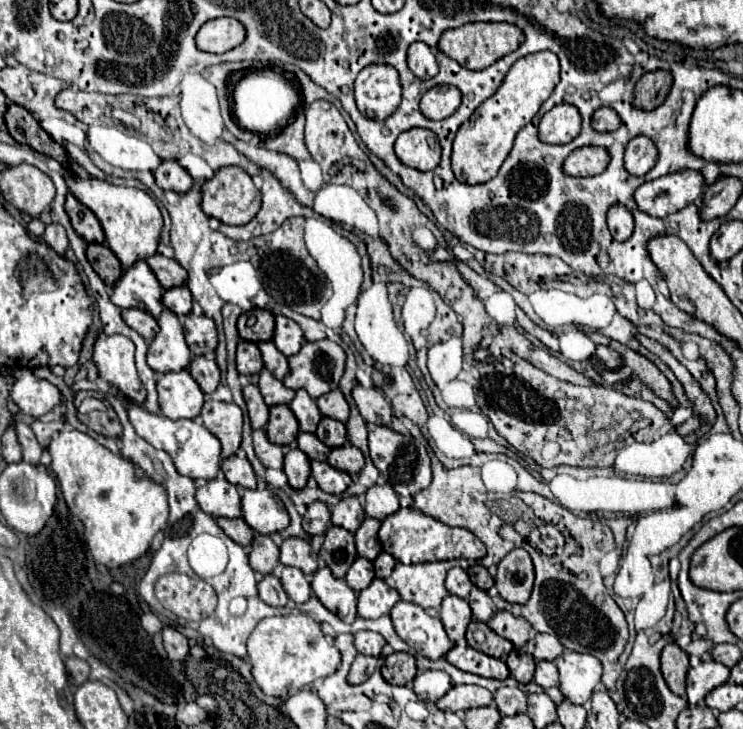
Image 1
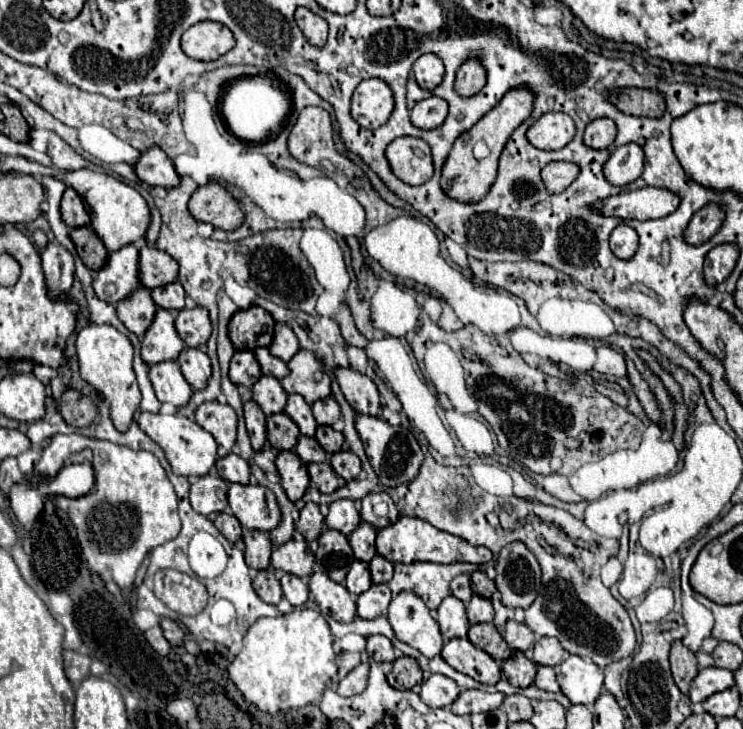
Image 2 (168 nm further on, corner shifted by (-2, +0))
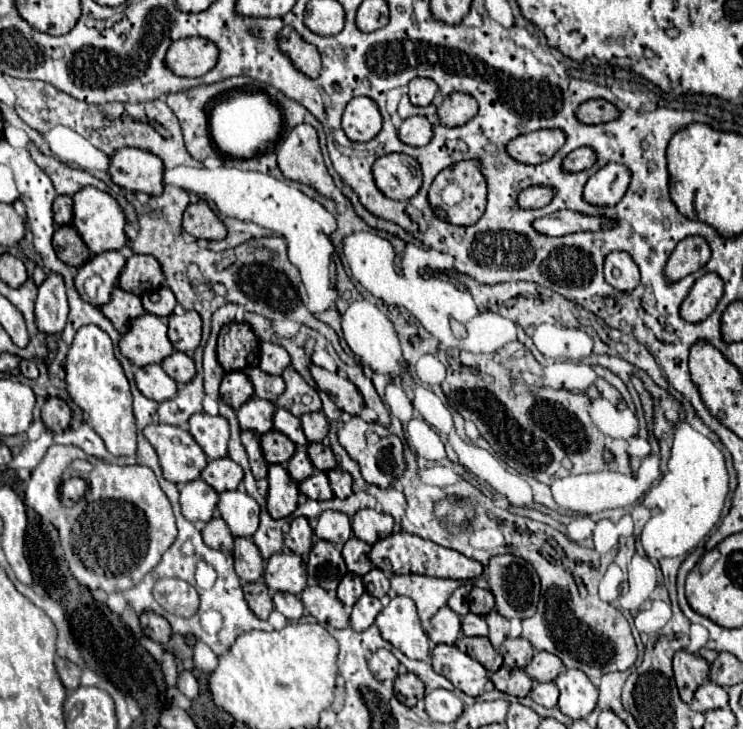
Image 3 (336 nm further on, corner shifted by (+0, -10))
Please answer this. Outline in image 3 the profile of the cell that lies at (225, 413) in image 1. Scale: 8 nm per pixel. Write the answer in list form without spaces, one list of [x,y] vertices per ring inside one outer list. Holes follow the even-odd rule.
[[[205,412],[189,418],[189,432],[203,448],[207,458],[225,458],[229,444],[229,422],[223,416],[209,416]]]

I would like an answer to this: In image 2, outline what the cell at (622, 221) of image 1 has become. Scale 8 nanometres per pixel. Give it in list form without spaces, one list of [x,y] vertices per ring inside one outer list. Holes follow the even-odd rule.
[[[619,224],[613,234],[611,234],[611,240],[609,240],[609,246],[611,246],[611,252],[619,258],[619,260],[629,260],[635,256],[637,252],[637,246],[639,246],[639,236],[633,228],[625,226],[625,224]]]

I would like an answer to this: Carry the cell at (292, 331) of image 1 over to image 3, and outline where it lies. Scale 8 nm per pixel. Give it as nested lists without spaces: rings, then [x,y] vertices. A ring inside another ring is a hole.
[[[263,342],[259,346],[259,354],[261,354],[259,368],[267,374],[283,374],[283,370],[291,364],[289,352],[273,342]]]

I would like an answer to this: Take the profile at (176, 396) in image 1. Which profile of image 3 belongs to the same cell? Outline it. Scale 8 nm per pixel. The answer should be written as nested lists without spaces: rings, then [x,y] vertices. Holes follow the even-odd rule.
[[[161,364],[137,368],[135,382],[137,382],[137,388],[141,390],[141,394],[155,402],[171,400],[177,394],[177,382],[163,370]]]

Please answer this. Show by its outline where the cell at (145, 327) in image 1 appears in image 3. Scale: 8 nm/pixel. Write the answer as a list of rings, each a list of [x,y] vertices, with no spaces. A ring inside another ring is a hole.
[[[115,288],[113,294],[111,294],[111,302],[107,306],[101,306],[99,308],[111,322],[113,326],[125,334],[129,332],[129,326],[145,314],[143,310],[143,304],[141,304],[141,298],[131,294],[131,292],[125,292],[121,288]]]

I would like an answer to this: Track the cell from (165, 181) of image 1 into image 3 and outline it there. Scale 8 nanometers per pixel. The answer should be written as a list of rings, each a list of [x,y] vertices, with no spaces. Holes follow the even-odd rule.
[[[117,150],[111,156],[109,174],[113,182],[125,190],[145,192],[149,196],[163,194],[163,162],[159,156],[147,150]]]

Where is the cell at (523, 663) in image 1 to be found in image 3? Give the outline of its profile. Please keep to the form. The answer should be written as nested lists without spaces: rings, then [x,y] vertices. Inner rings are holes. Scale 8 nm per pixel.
[[[501,666],[499,672],[493,672],[491,682],[495,684],[497,690],[511,694],[511,696],[517,696],[517,698],[527,696],[531,692],[531,686],[533,686],[533,682],[525,670],[507,668],[507,666]]]

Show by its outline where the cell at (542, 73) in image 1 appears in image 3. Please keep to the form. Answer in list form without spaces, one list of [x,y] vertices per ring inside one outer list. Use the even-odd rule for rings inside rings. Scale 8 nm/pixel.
[[[461,160],[441,170],[429,188],[429,202],[433,210],[451,224],[475,224],[483,216],[487,202],[487,182],[481,172],[479,160]],[[447,184],[457,184],[463,190],[463,200],[455,206],[447,206],[441,200],[441,190]]]

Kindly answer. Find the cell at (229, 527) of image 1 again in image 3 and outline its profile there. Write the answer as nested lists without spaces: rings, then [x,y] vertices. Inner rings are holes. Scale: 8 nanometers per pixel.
[[[215,516],[213,520],[209,520],[201,534],[203,534],[203,540],[207,542],[207,546],[211,546],[215,550],[223,550],[223,552],[233,550],[235,538],[233,538],[233,534],[231,534],[231,530],[223,518]]]

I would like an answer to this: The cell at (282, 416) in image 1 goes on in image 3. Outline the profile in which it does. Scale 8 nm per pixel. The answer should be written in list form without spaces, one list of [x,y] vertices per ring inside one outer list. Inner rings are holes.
[[[269,430],[261,436],[261,450],[269,464],[285,464],[295,454],[295,442],[277,430]]]

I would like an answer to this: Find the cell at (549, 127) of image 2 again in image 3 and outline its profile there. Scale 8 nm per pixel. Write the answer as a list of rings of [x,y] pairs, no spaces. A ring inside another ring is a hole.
[[[559,128],[535,130],[509,142],[507,152],[523,164],[541,164],[549,160],[565,144],[565,134]]]

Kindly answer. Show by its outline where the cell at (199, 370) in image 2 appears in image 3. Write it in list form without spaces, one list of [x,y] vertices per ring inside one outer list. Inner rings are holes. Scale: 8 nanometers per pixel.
[[[175,352],[175,354],[167,356],[161,366],[163,366],[163,370],[165,370],[175,382],[179,382],[179,384],[191,382],[191,380],[195,378],[195,374],[197,374],[195,362],[193,362],[187,354],[183,354],[183,352]]]

